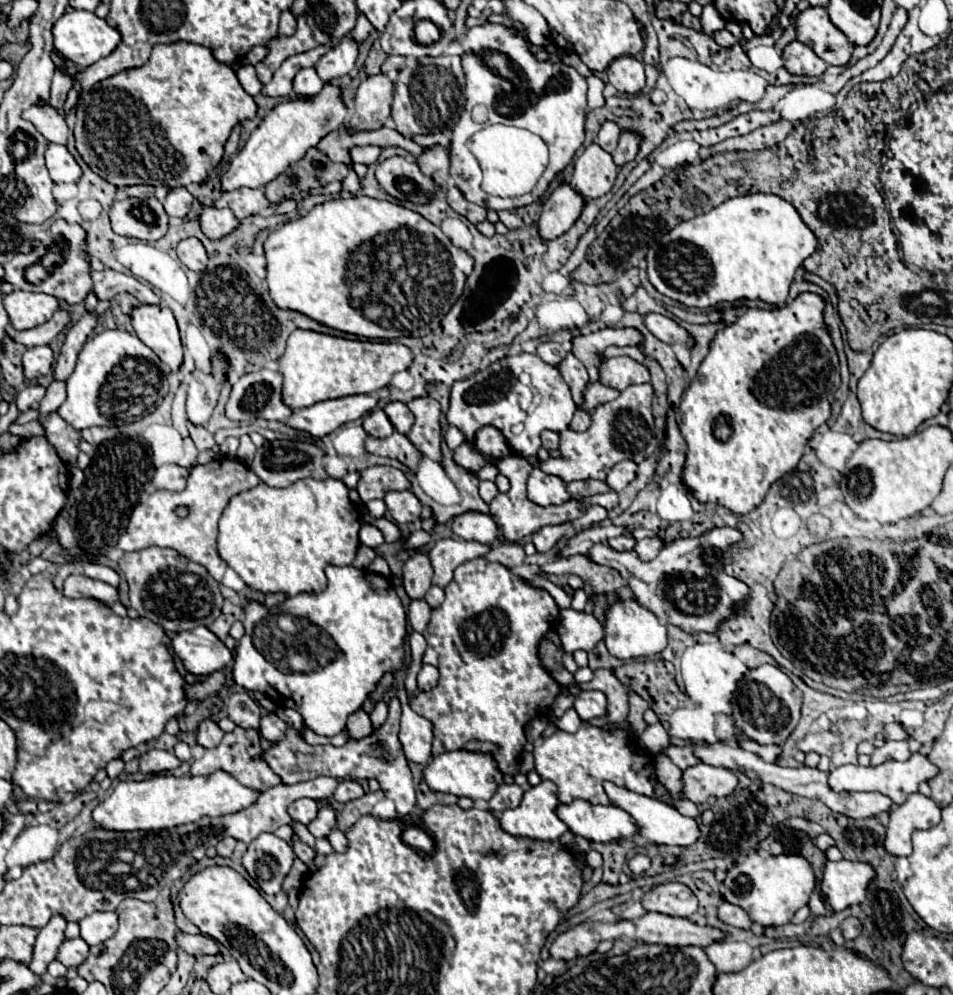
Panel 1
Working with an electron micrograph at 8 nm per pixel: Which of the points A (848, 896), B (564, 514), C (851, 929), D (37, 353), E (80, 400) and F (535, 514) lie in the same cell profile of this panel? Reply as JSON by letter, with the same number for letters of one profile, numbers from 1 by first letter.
{"A":1,"B":2,"C":3,"D":4,"E":5,"F":2}

